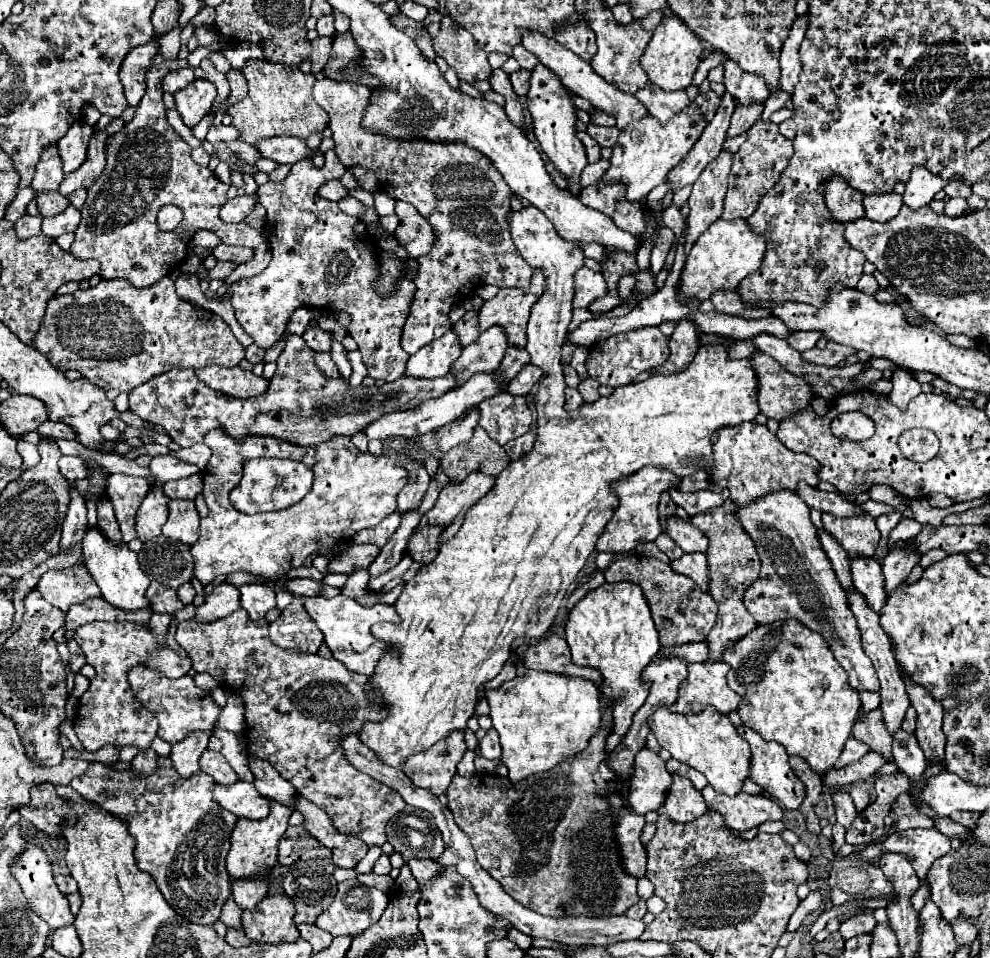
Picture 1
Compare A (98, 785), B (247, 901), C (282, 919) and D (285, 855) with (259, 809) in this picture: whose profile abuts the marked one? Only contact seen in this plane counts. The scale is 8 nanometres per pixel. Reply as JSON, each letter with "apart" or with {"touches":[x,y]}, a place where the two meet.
{"A":{"touches":[220,804]},"B":"apart","C":"apart","D":"apart"}

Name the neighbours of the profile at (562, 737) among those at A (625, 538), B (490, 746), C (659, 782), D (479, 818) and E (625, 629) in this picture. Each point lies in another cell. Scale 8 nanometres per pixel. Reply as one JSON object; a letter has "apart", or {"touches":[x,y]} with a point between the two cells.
{"A":"apart","B":{"touches":[499,740]},"C":"apart","D":{"touches":[577,753]},"E":{"touches":[599,693]}}

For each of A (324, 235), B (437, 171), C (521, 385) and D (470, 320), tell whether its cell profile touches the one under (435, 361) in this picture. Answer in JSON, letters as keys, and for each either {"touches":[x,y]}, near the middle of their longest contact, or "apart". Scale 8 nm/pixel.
{"A":{"touches":[406,364]},"B":{"touches":[430,342]},"C":"apart","D":{"touches":[457,337]}}

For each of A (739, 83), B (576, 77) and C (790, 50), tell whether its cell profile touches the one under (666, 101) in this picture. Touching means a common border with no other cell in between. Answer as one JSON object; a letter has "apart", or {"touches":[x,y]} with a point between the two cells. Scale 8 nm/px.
{"A":"apart","B":{"touches":[641,103]},"C":"apart"}

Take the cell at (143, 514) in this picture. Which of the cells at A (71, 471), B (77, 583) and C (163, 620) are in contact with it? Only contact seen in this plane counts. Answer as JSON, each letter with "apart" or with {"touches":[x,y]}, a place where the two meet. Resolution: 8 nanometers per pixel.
{"A":"apart","B":"apart","C":"apart"}

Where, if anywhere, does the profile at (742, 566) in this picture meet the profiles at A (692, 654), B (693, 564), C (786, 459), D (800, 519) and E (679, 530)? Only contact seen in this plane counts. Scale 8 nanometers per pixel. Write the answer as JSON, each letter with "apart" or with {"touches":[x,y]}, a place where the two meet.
{"A":{"touches":[709,649]},"B":{"touches":[708,572]},"C":{"touches":[734,502]},"D":{"touches":[759,569]},"E":{"touches":[702,533]}}

